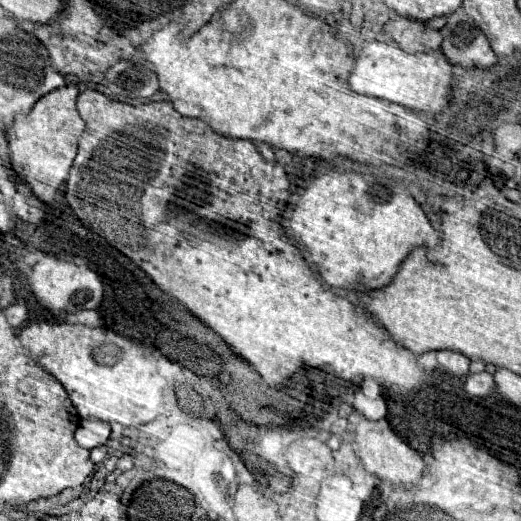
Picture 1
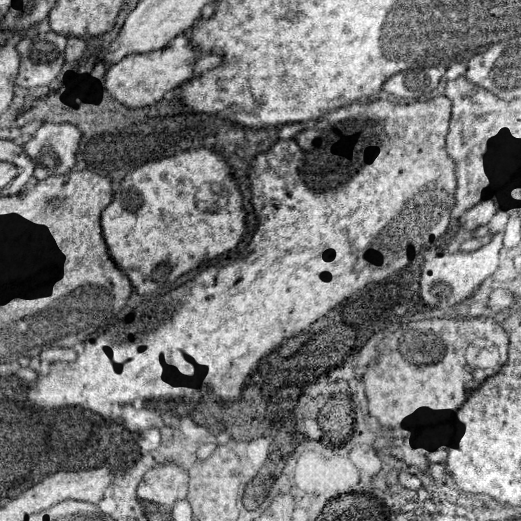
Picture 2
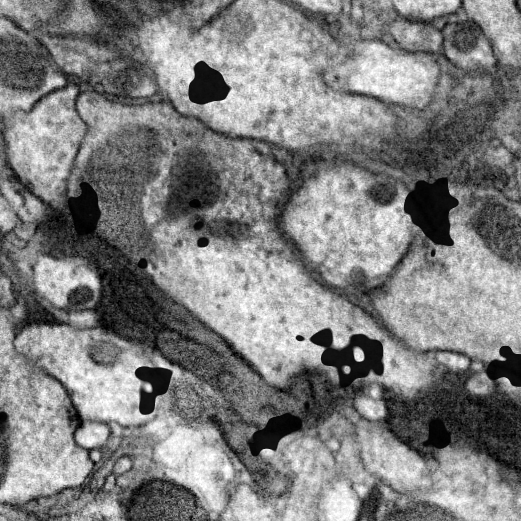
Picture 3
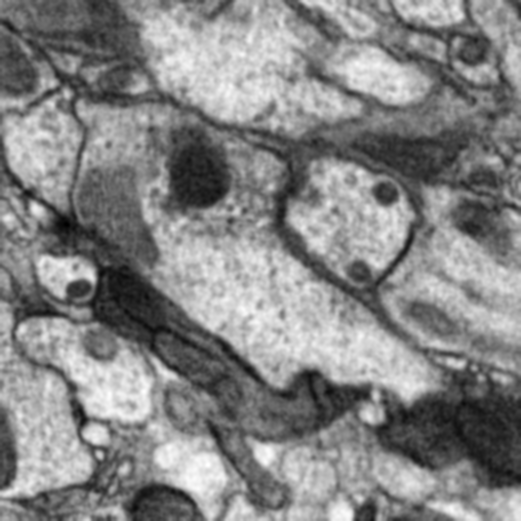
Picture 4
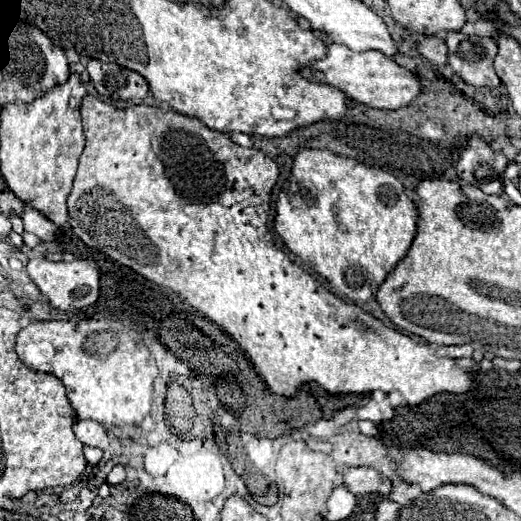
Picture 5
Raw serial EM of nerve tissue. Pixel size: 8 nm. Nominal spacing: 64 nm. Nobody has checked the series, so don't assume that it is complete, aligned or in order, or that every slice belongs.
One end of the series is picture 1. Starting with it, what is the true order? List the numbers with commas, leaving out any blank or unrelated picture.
1, 3, 4, 5, 2

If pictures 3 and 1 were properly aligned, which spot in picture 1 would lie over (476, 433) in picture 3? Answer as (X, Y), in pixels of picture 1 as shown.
(476, 433)

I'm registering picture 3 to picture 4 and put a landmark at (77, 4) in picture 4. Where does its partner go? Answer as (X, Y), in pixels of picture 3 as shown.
(83, 4)

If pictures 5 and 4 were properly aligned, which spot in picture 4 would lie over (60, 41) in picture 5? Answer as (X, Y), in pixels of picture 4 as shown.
(45, 51)

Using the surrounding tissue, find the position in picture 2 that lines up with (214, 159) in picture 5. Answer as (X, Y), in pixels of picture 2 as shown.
(313, 154)

